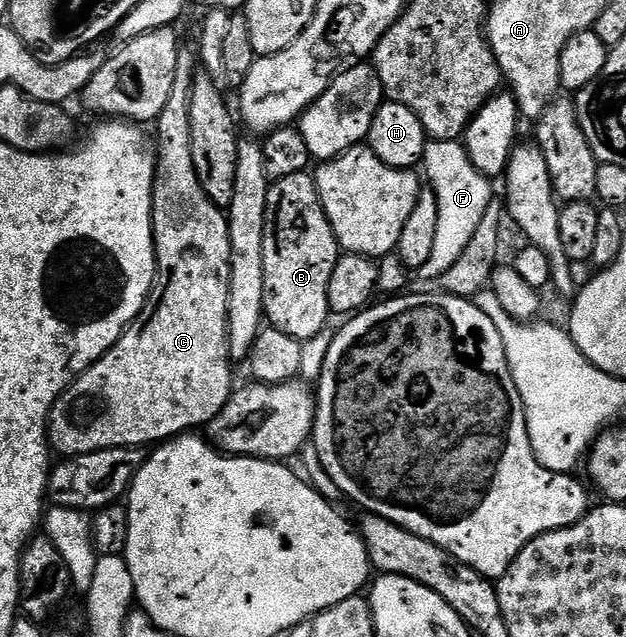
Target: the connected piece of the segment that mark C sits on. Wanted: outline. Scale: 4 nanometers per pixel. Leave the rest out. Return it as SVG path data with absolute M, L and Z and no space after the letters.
M185 48L177 51L177 71L175 72L175 84L171 88L171 96L167 96L167 104L163 104L163 112L157 118L155 129L155 161L157 167L153 173L153 245L157 247L157 274L153 278L153 290L149 293L149 299L141 309L140 316L122 332L121 339L116 342L109 351L97 362L88 366L82 374L73 379L73 383L59 397L57 403L49 409L49 421L47 423L47 437L49 445L54 451L57 450L61 456L76 456L79 454L90 454L100 450L111 448L123 448L132 446L134 448L148 447L148 442L161 444L166 440L172 440L186 432L193 432L196 426L208 427L215 416L229 402L233 395L235 383L233 383L234 363L229 356L229 261L231 260L231 244L229 243L229 219L226 211L216 206L203 192L199 184L199 176L195 176L195 160L191 160L191 120L189 119L189 97L195 77L195 54Z

